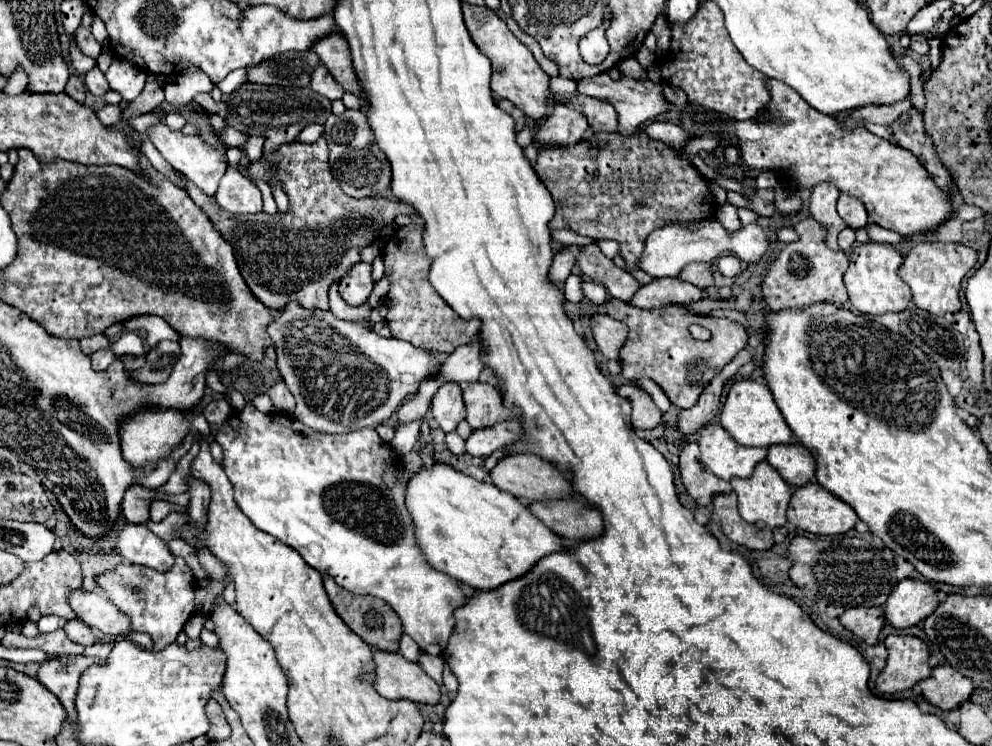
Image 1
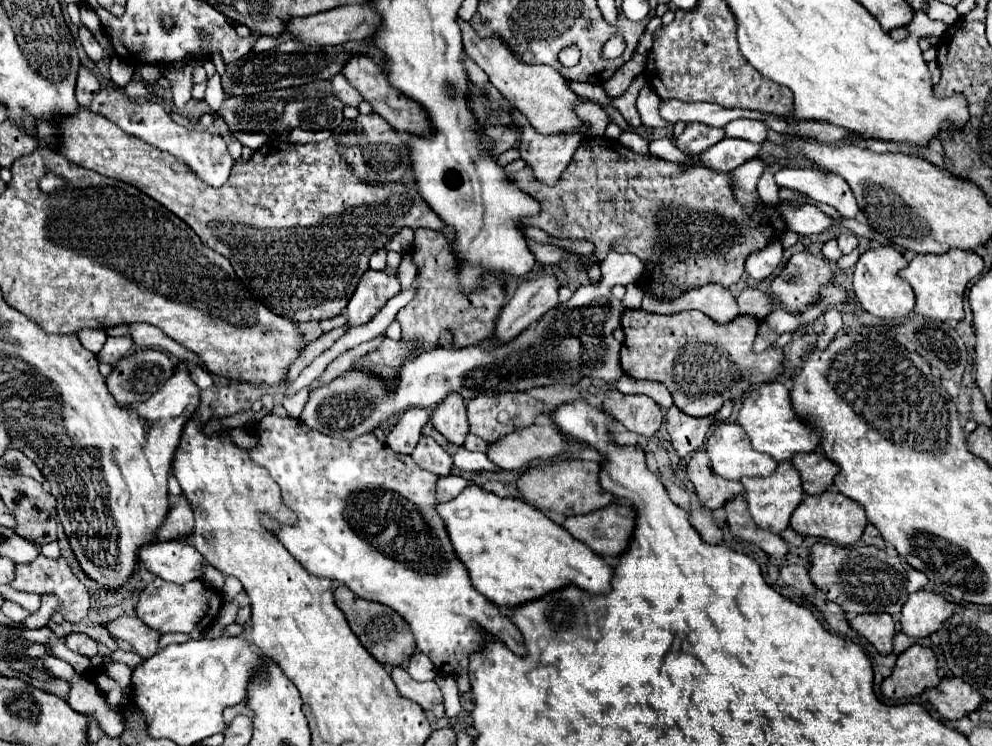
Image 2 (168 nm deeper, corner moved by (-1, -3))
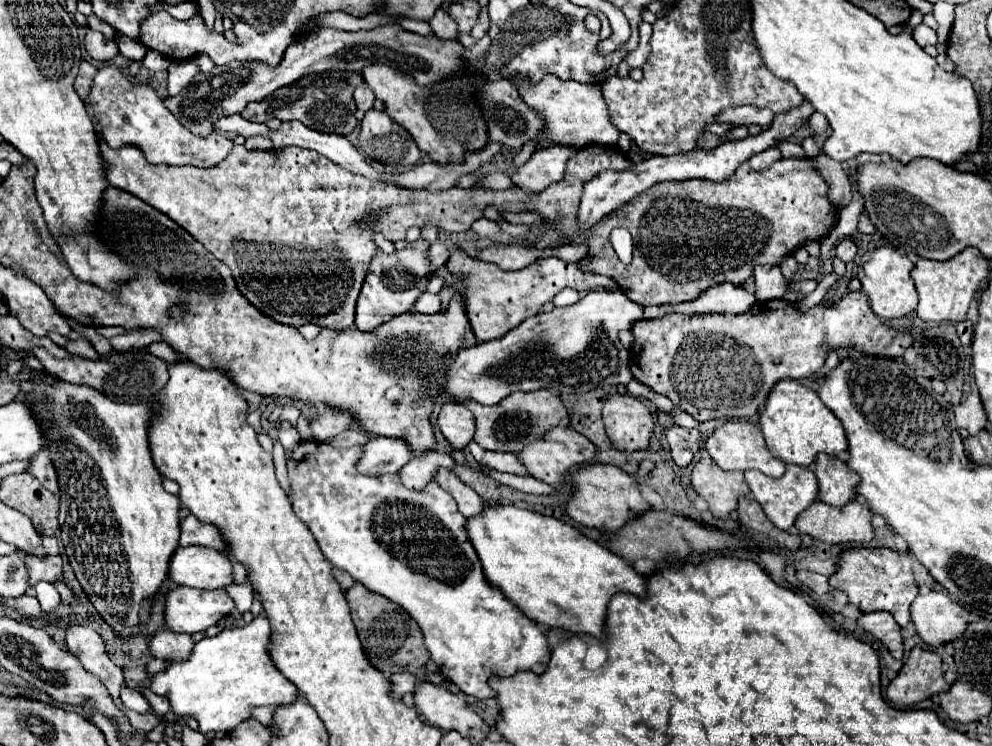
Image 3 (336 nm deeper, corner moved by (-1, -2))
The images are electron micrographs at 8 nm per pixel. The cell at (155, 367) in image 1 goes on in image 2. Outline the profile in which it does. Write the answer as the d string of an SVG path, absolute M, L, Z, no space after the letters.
M137 349L117 361L107 387L119 403L149 399L173 373L173 361L159 349Z

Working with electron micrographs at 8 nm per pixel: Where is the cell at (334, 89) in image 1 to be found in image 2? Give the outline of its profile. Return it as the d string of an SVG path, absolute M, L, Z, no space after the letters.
M335 75L331 79L333 85L333 95L343 103L343 105L353 105L357 107L361 103L361 95L347 83L347 79L343 75Z

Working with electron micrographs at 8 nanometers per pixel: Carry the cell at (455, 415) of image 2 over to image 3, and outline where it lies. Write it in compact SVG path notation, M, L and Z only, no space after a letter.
M457 402L443 404L437 418L437 426L455 450L463 450L473 440L475 420L465 404Z

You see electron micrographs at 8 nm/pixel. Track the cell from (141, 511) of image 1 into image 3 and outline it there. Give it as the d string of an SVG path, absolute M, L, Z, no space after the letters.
M189 514L183 522L181 522L181 546L207 546L207 548L215 548L219 552L227 552L227 544L225 538L221 536L219 528L213 524L203 524L199 522L193 514Z

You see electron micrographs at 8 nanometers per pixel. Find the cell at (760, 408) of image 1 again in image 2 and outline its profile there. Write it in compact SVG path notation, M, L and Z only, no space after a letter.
M763 383L753 389L745 399L737 415L737 425L741 425L753 445L761 453L769 453L775 461L789 461L795 453L809 453L819 445L819 437L807 429L793 413L789 391L781 383Z

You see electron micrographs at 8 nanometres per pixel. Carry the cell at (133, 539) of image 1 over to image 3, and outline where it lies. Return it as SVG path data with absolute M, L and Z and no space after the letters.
M205 546L177 548L169 564L169 578L181 586L217 590L233 584L233 568L223 552Z

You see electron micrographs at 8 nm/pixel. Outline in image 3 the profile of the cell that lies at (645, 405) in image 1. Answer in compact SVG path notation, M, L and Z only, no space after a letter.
M613 394L603 406L603 424L609 440L617 450L623 452L635 452L635 450L647 450L649 446L649 436L655 428L655 416L649 410L649 406L629 394Z

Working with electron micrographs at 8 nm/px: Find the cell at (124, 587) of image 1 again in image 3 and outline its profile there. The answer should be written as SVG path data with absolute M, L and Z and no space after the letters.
M181 586L165 600L165 624L173 632L205 632L221 618L229 616L235 602L225 590L197 590Z

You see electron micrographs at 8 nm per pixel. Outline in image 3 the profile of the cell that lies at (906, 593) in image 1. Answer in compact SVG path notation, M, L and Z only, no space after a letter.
M943 592L919 594L911 606L911 620L929 646L957 640L971 622L969 612Z

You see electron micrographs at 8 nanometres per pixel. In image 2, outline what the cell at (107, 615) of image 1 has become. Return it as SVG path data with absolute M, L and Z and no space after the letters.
M119 615L117 619L107 621L105 629L113 639L127 641L141 657L151 657L157 653L157 641L161 635L149 629L139 617Z

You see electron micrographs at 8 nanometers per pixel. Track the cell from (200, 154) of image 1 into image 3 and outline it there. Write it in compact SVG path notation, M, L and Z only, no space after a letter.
M115 66L97 70L91 92L83 104L95 124L95 132L101 134L111 148L137 146L151 164L189 164L197 168L209 168L217 166L233 148L233 142L217 132L207 138L191 134L177 122L177 118L173 118L149 84L139 82Z

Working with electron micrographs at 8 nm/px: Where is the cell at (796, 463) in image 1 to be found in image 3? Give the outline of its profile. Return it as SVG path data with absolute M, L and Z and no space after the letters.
M819 454L813 464L815 476L819 480L819 500L831 506L845 506L847 500L857 496L859 476L849 470L849 466L829 454Z

